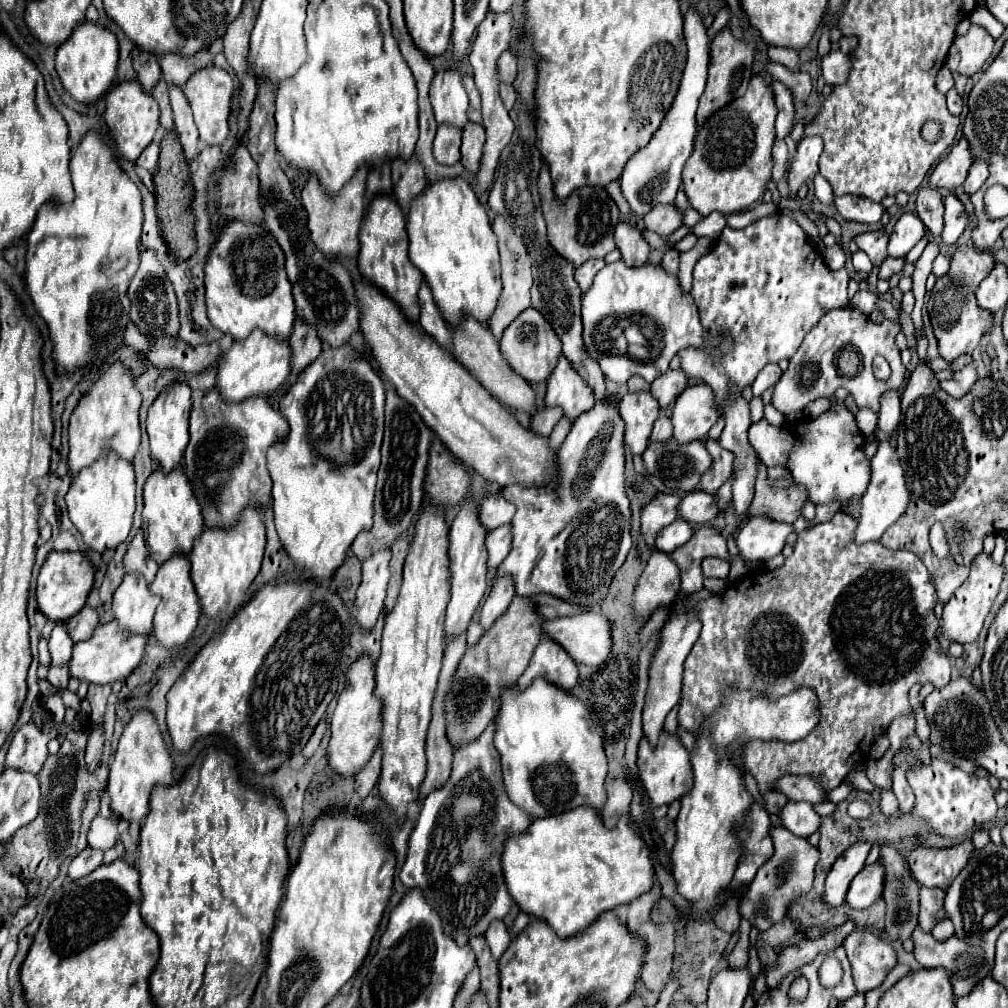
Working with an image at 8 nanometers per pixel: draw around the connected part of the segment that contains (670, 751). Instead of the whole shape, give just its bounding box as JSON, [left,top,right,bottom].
[638,735,692,805]

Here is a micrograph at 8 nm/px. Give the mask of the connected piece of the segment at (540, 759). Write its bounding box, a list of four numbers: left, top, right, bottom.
[494,679,608,819]

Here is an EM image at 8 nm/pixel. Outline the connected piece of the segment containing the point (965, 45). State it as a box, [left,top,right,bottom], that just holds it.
[946,23,994,77]

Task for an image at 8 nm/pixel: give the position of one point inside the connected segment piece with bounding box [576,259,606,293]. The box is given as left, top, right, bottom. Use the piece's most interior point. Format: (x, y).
(585, 273)

